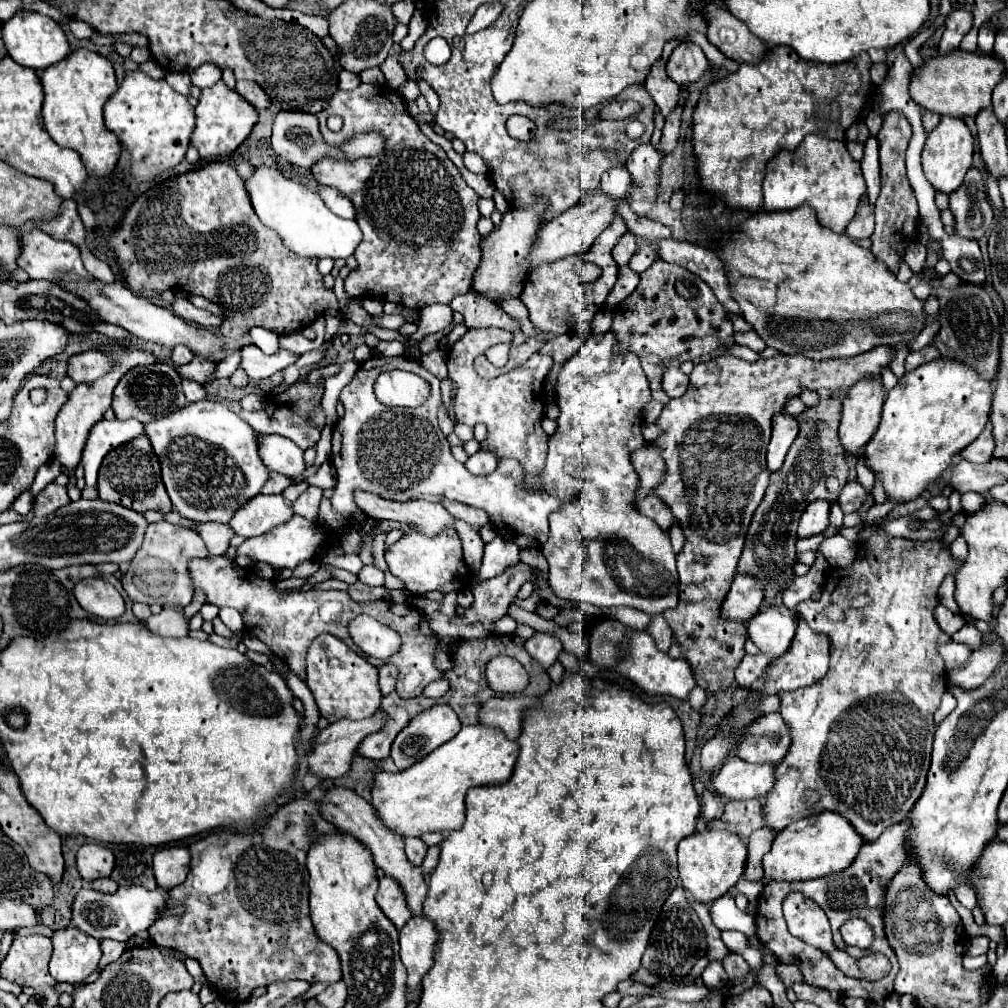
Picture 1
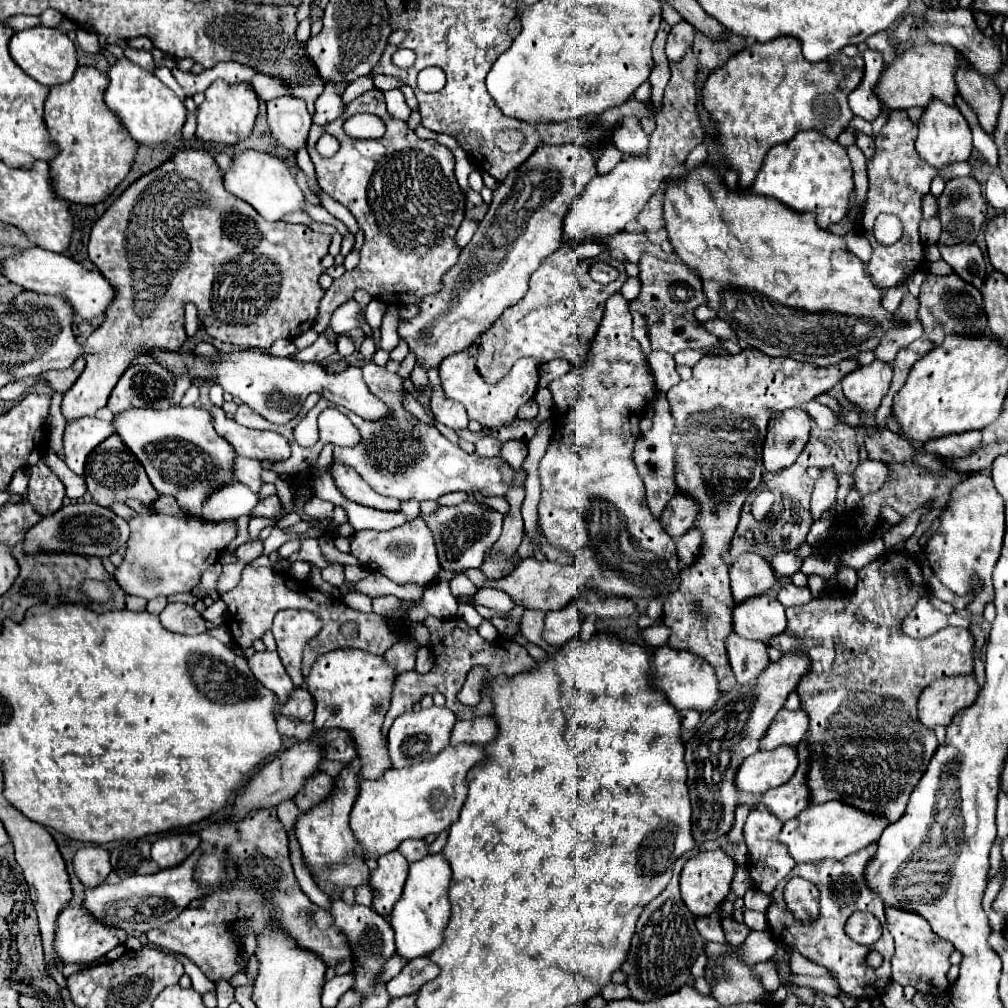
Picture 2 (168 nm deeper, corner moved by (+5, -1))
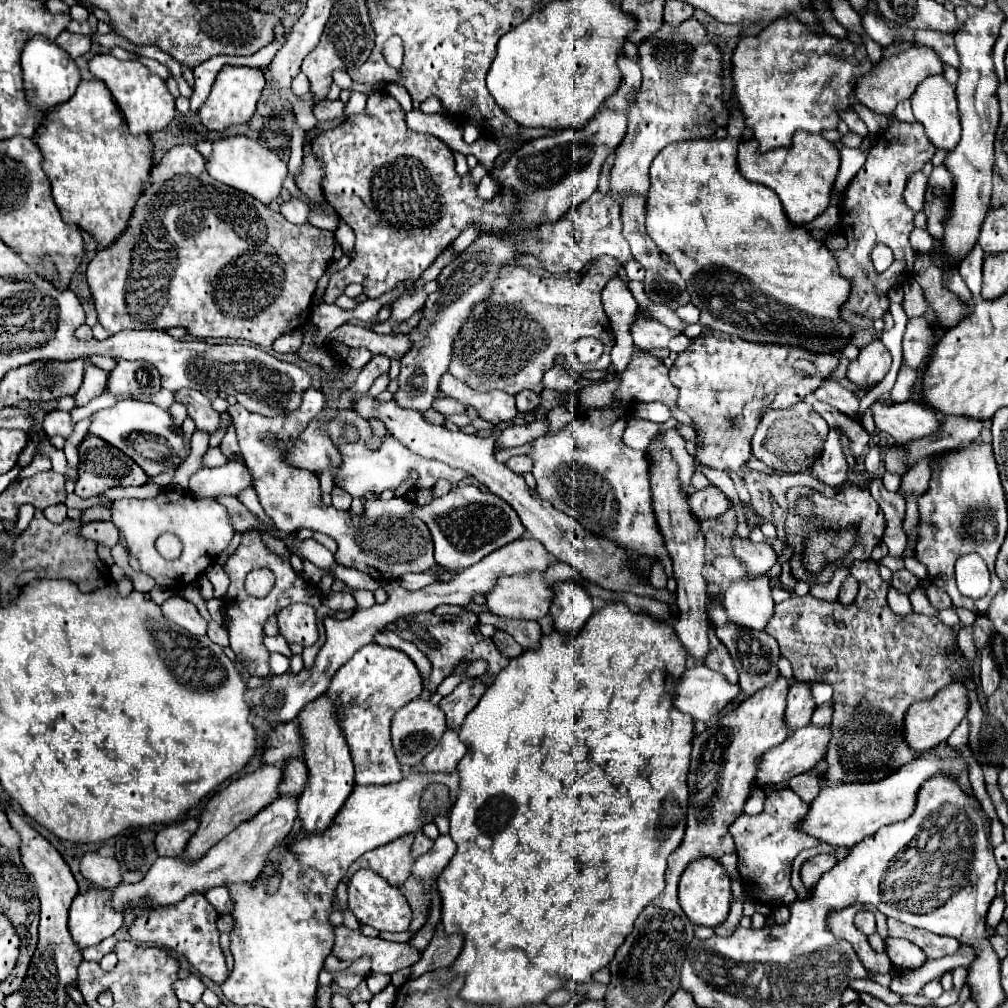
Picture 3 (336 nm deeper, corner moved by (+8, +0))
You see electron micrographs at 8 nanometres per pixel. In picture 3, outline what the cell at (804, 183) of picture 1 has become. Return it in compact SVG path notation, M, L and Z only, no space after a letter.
M798 132L794 134L790 148L770 150L768 154L758 154L756 148L758 144L754 140L738 144L740 174L750 182L772 188L778 194L790 222L810 224L830 206L830 192L840 170L840 152L832 142L828 142L820 134Z

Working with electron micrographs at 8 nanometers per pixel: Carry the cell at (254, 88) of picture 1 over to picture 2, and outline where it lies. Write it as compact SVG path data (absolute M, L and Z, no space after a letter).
M257 73L251 79L251 85L257 91L257 95L259 95L261 101L275 99L277 95L287 95L290 89L290 86L281 77L277 79L275 75L263 75L263 73Z

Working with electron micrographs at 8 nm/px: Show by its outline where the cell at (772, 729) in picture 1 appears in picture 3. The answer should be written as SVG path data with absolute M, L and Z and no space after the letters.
M794 682L788 690L788 706L784 714L784 722L788 730L798 730L802 726L808 726L814 708L816 704L814 704L814 698L810 696L810 684Z

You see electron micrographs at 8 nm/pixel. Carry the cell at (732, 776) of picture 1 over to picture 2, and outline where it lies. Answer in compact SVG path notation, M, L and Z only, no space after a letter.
M783 745L771 751L759 751L757 755L747 757L735 777L735 783L741 791L765 793L771 787L787 783L797 771L799 757L797 747Z

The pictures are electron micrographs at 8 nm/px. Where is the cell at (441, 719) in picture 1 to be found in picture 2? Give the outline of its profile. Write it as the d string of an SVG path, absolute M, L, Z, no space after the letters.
M429 707L421 711L409 711L397 717L389 729L389 755L393 767L411 767L415 763L427 761L443 751L449 743L449 733L455 725L455 715L447 707Z

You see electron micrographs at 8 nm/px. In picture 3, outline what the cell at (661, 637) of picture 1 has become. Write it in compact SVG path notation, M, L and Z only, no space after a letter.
M652 566L652 572L650 572L648 582L654 588L666 588L666 574L662 572L662 566Z

